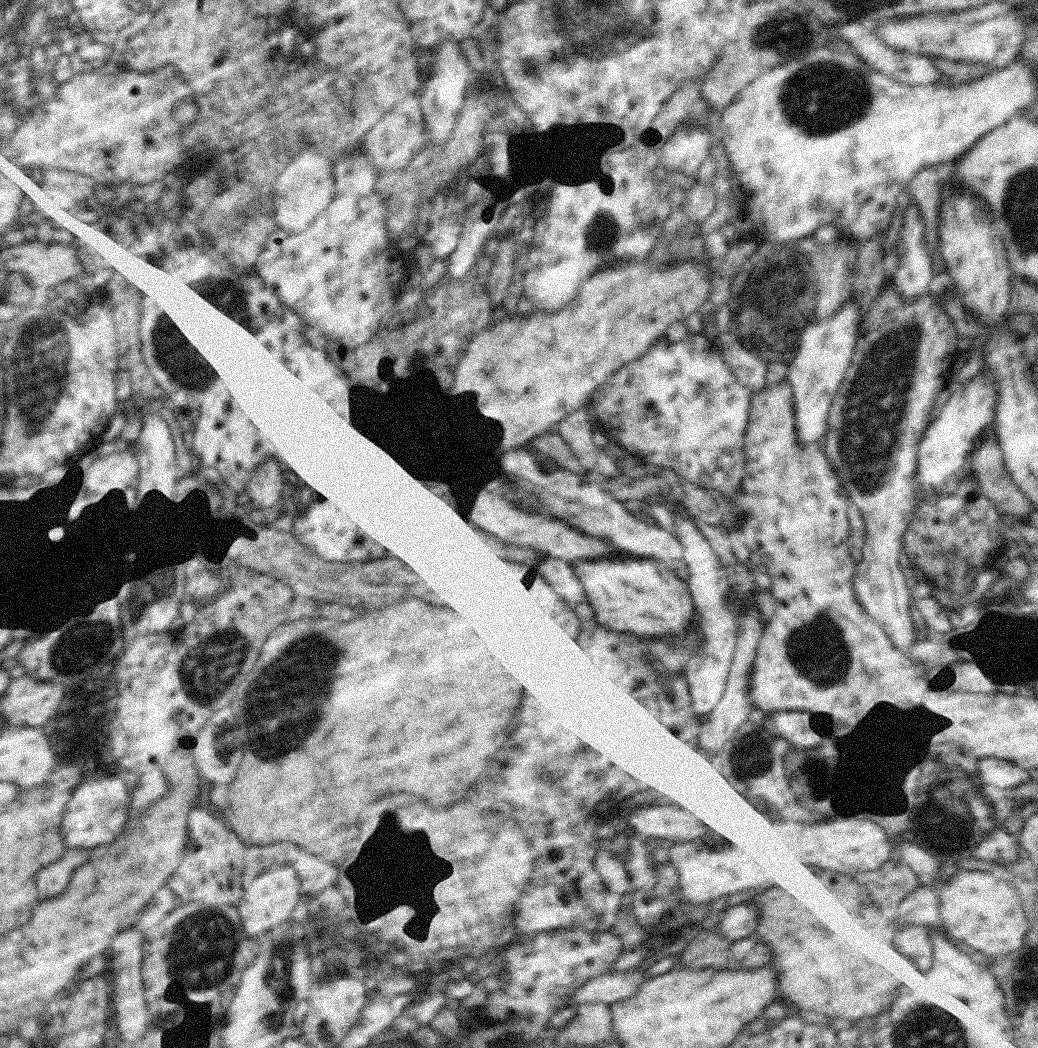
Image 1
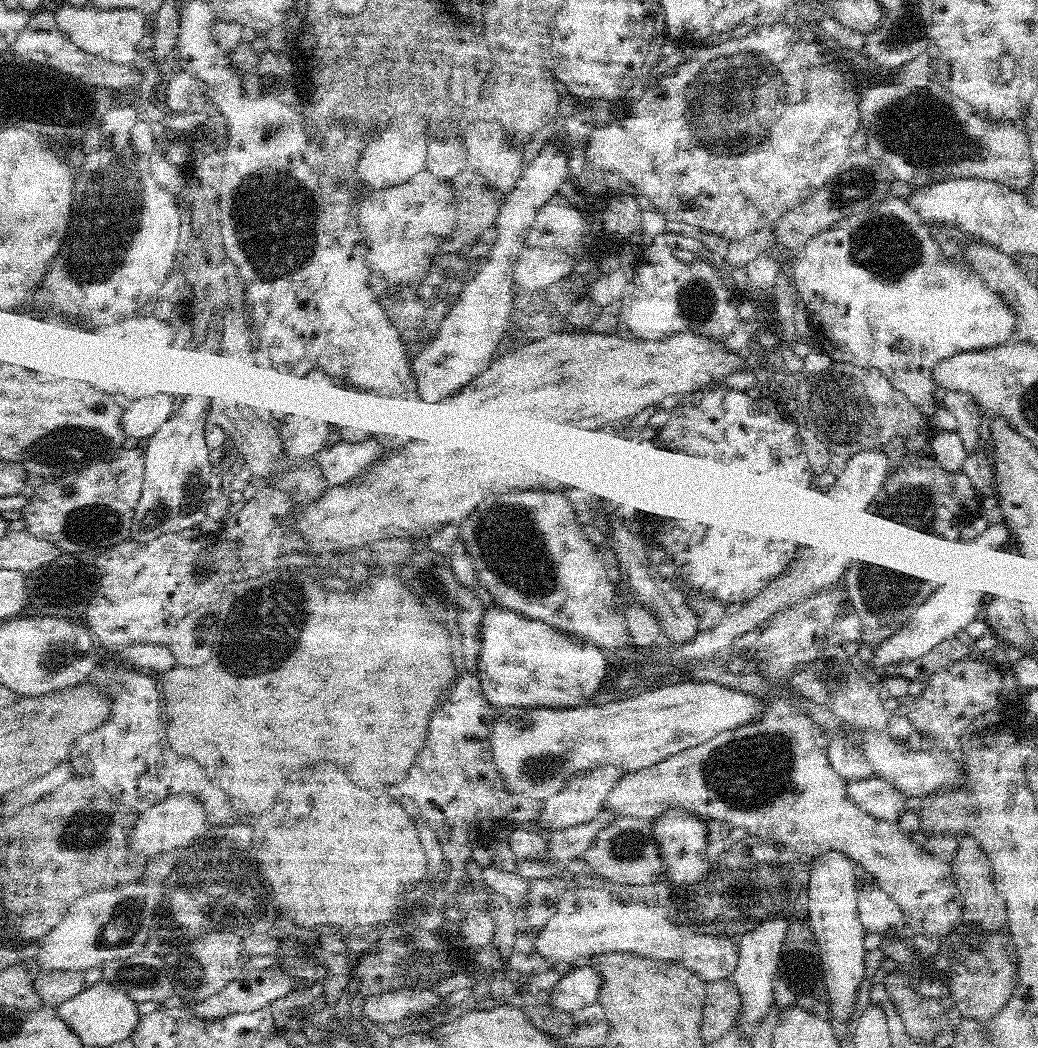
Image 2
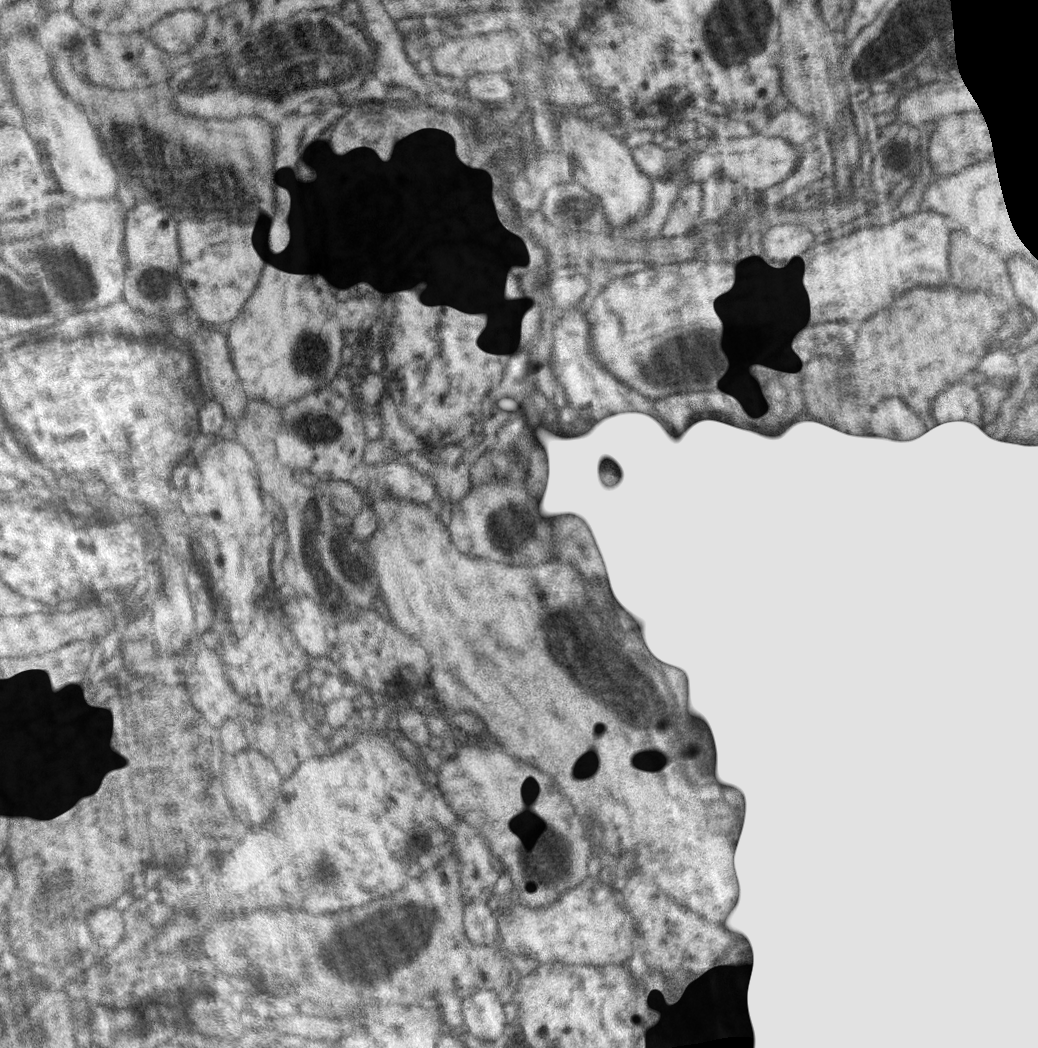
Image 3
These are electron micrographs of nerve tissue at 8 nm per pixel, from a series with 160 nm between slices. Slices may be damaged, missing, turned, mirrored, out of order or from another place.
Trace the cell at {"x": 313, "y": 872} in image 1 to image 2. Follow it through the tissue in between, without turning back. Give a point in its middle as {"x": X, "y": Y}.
{"x": 132, "y": 751}

